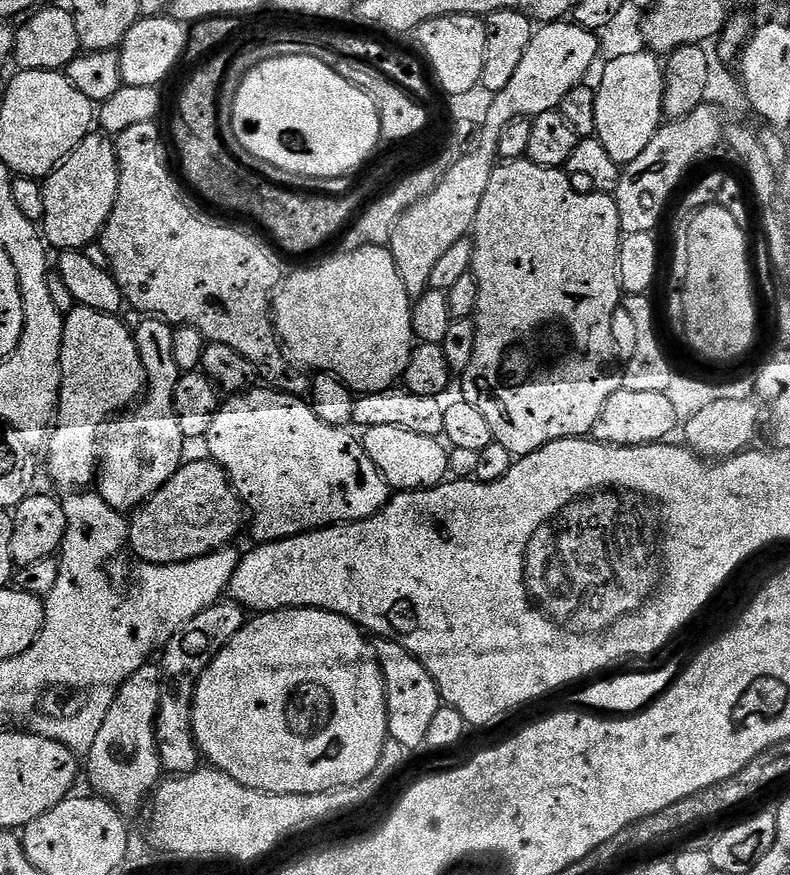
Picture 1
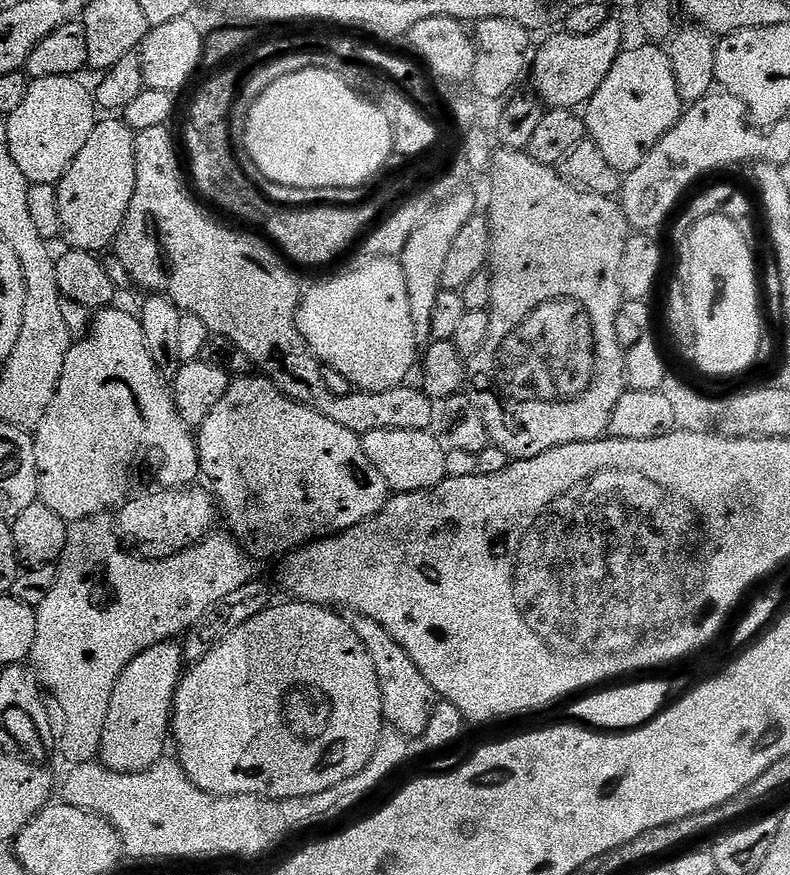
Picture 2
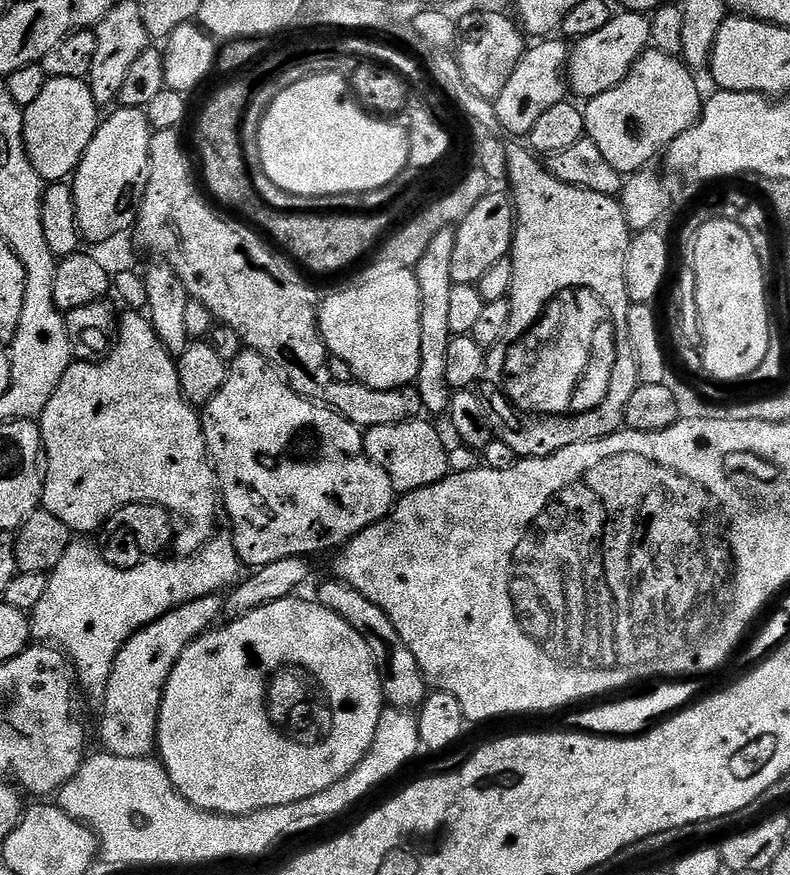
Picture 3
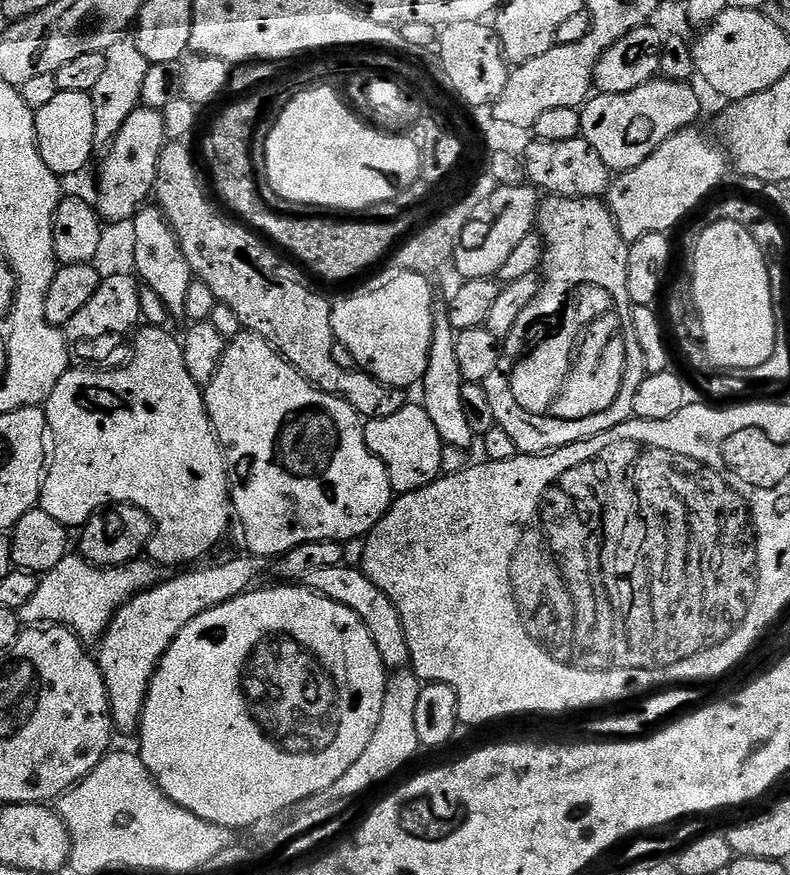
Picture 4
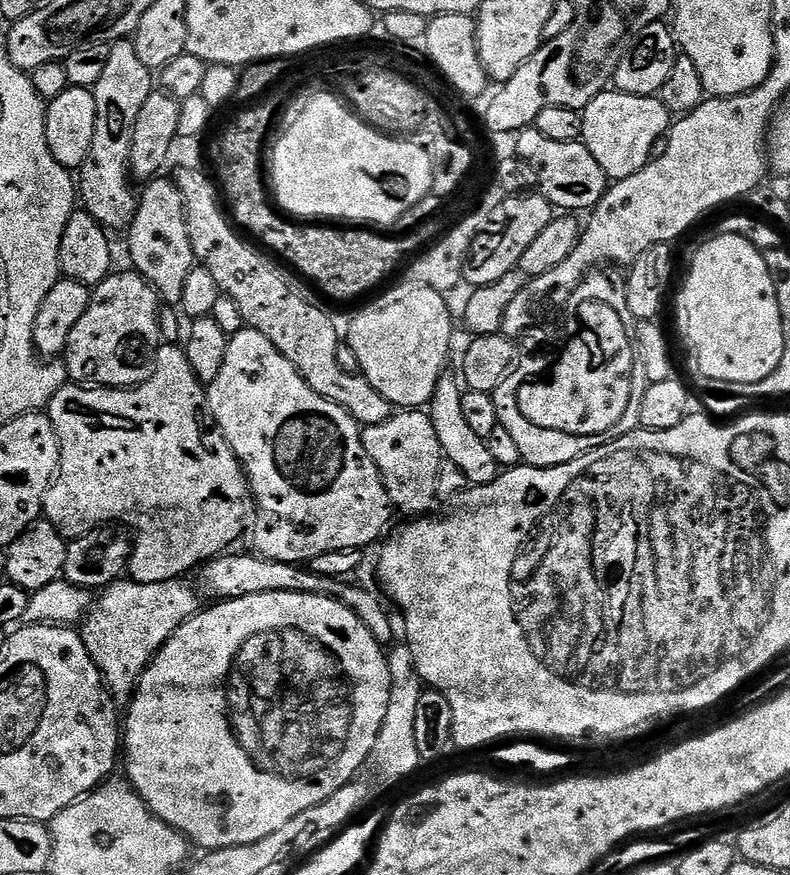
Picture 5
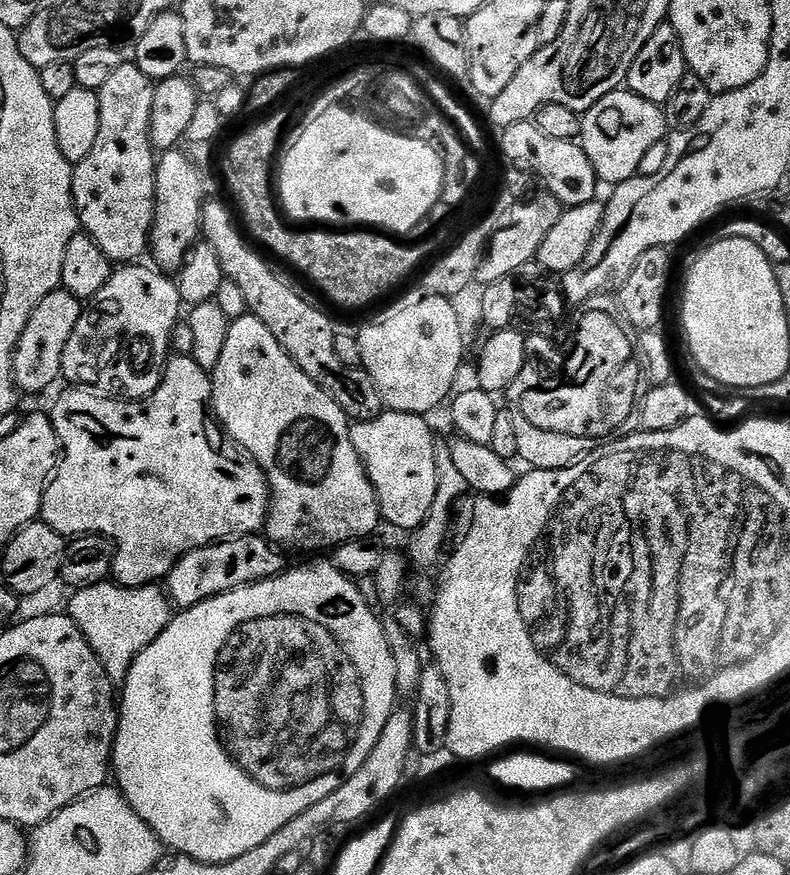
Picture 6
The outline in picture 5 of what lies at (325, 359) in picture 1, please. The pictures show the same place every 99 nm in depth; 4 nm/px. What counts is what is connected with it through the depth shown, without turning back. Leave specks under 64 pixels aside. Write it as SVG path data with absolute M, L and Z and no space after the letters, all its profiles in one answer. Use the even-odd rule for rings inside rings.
M404 278L401 284L387 288L372 298L377 300L369 299L365 308L360 308L353 314L352 321L348 324L346 343L352 347L354 354L358 354L360 372L368 379L370 386L382 394L382 398L400 410L420 410L431 401L434 390L447 369L444 367L452 352L452 312L444 301L447 300L445 293L417 280Z

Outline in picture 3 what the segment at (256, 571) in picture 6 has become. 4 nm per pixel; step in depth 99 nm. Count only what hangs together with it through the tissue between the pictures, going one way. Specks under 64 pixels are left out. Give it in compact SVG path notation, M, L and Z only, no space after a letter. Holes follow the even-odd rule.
M329 578L325 584L318 585L314 599L326 610L334 610L334 614L350 622L350 626L354 626L354 630L366 638L366 646L370 646L370 654L374 654L374 662L378 666L385 701L393 708L419 709L430 691L430 685L418 666L418 658L410 654L410 649L406 642L402 642L398 630L394 630L394 622L386 618L386 610L382 610L382 606L374 606L374 602L370 602L370 598L365 598L363 594L358 594L354 586L335 578Z

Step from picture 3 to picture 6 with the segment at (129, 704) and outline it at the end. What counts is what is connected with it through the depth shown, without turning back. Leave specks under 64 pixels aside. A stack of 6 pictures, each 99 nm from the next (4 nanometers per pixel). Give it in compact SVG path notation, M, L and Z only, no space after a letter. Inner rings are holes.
M105 582L75 589L71 595L66 608L67 615L75 620L86 642L90 642L94 654L102 662L106 674L114 682L123 682L126 679L130 666L138 658L138 654L142 654L142 650L150 646L150 642L154 642L154 638L158 638L162 630L166 630L174 615L174 605L168 599L167 591L156 584L147 584L141 588L124 588L115 582Z

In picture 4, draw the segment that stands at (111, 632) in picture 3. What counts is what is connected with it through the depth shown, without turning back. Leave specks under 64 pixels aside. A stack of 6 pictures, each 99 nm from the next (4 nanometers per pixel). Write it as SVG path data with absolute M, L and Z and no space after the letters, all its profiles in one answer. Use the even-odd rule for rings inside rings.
M69 554L62 562L58 562L58 566L54 566L54 570L39 577L40 585L34 598L30 598L30 602L26 602L22 609L26 620L28 615L29 625L63 626L71 628L85 642L99 641L115 618L117 610L133 596L153 587L158 580L157 569L148 562L139 565L140 576L111 576L88 563L92 562L79 554Z

